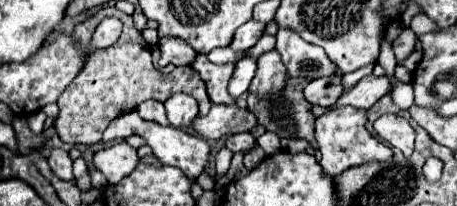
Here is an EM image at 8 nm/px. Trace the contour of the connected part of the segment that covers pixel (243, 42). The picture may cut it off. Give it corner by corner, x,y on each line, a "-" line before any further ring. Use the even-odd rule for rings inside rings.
249,21
245,25
241,25
235,35
233,35
233,43
229,45
233,51
245,51
249,47
253,47
257,43
257,39
263,35
265,25
257,23
257,21

